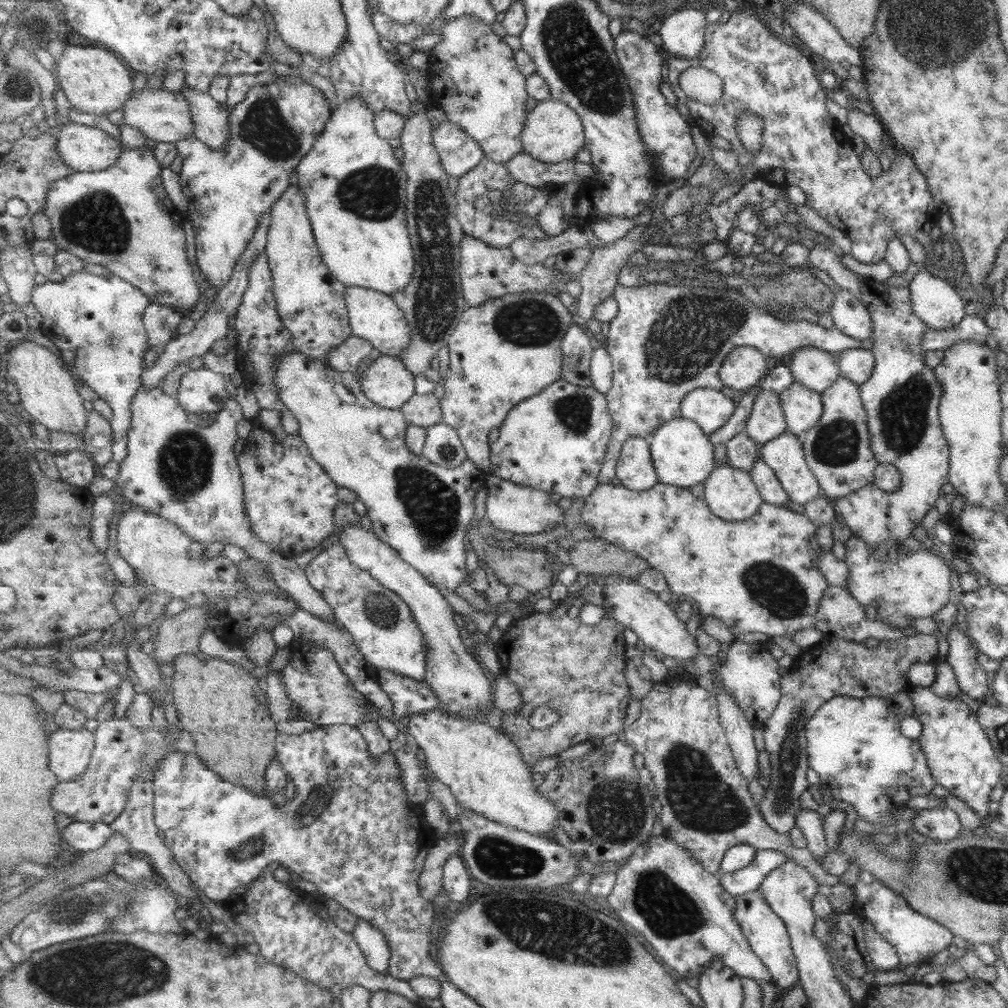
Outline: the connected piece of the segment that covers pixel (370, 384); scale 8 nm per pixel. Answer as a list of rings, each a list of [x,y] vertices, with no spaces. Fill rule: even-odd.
[[[382,355],[361,375],[366,395],[384,408],[401,409],[416,396],[416,375],[400,356]]]

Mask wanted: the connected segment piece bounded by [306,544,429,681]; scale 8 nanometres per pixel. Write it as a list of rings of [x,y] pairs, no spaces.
[[[332,544],[332,546],[326,548],[308,564],[306,572],[310,583],[334,608],[336,620],[344,624],[354,634],[357,646],[375,668],[390,669],[408,677],[414,677],[416,680],[426,681],[429,662],[429,647],[426,643],[426,634],[422,632],[422,628],[415,620],[409,604],[393,589],[381,584],[371,572],[354,564],[347,552],[347,548],[342,544]]]

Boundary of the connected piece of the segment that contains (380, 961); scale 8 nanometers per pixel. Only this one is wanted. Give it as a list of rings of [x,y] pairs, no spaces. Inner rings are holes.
[[[360,917],[360,924],[353,934],[364,949],[370,966],[380,974],[390,974],[393,952],[384,932]]]

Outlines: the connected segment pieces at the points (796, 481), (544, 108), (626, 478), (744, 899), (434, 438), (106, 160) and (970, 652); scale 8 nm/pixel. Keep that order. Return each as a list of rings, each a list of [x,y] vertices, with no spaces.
[[[784,432],[759,446],[760,456],[775,472],[792,502],[806,505],[822,494],[819,482],[805,461],[797,435]]]
[[[555,98],[537,102],[526,123],[523,142],[525,153],[541,162],[559,164],[571,161],[578,156],[582,148],[586,148],[585,124],[576,110],[562,100]]]
[[[634,436],[625,444],[617,471],[618,483],[637,491],[650,490],[661,482],[652,444],[646,437]]]
[[[760,889],[735,897],[735,900],[737,902],[736,916],[741,930],[753,951],[761,958],[762,964],[765,964],[768,972],[772,974],[775,985],[788,988],[796,984],[799,980],[796,959],[784,921],[772,911]]]
[[[442,422],[427,429],[428,440],[422,456],[448,468],[458,468],[469,458],[457,428]]]
[[[68,122],[59,134],[62,158],[77,172],[102,172],[122,158],[121,140],[101,127]]]
[[[956,624],[946,638],[949,645],[947,662],[956,675],[960,690],[981,702],[988,694],[989,683],[986,671],[977,660],[977,651],[970,637]]]

